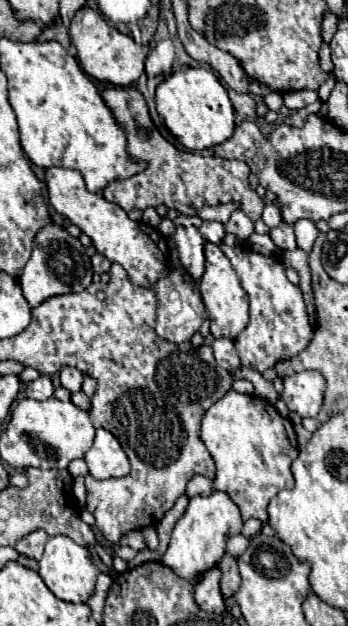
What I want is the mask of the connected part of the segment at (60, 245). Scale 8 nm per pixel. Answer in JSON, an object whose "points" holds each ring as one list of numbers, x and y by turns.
{"points":[[51,223,37,233,31,259,27,261,23,275,19,277,19,283,27,303,31,307,39,307,45,299,51,299,55,295,83,291,91,283,91,277,93,277,93,269,89,255,85,255,85,247,79,243,79,239,71,237,65,229]]}

